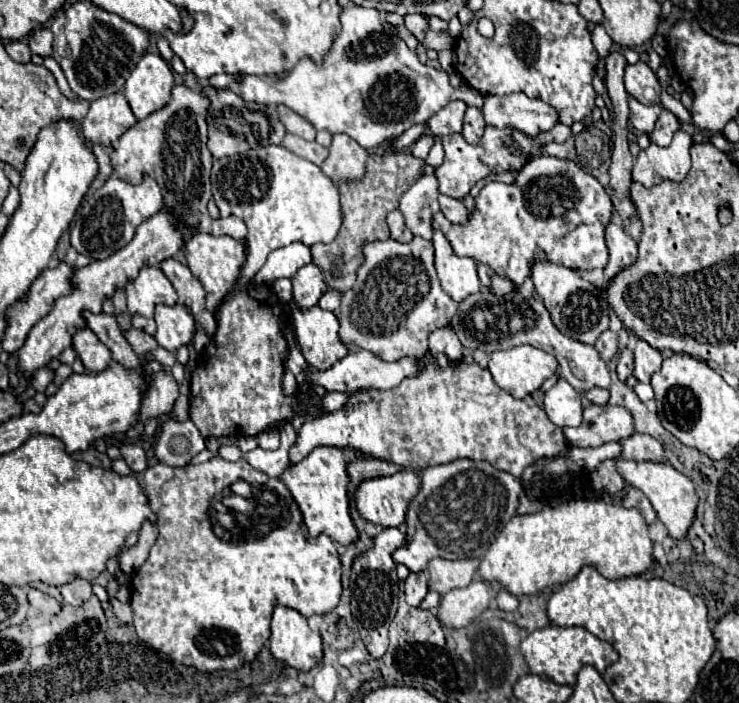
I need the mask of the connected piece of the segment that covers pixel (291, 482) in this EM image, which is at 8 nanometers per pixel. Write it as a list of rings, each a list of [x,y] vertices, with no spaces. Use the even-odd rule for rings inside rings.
[[[318,447],[304,461],[290,465],[280,475],[280,481],[288,487],[294,501],[298,503],[298,509],[302,513],[302,521],[304,521],[310,537],[318,537],[324,533],[340,545],[348,545],[348,543],[358,539],[358,531],[356,531],[352,517],[350,517],[350,511],[348,511],[346,465],[348,465],[348,461],[344,459],[340,449]]]

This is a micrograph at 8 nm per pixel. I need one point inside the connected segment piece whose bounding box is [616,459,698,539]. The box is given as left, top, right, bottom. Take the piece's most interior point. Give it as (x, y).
(672, 494)

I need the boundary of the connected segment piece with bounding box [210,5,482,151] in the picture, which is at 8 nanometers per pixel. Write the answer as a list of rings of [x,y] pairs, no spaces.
[[[358,5],[346,7],[340,15],[340,23],[342,29],[334,37],[322,63],[304,57],[284,79],[242,75],[242,83],[236,83],[232,75],[224,73],[210,77],[210,85],[216,89],[234,89],[234,93],[246,101],[286,105],[310,121],[314,129],[326,129],[332,135],[346,133],[368,151],[402,135],[412,125],[426,123],[452,99],[460,99],[478,109],[482,107],[482,95],[476,89],[470,89],[466,83],[452,87],[446,71],[420,63],[416,53],[408,49],[386,21],[382,21],[382,15],[376,9]]]

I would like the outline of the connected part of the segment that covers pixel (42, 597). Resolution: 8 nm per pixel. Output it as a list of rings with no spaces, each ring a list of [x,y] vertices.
[[[28,587],[28,601],[32,607],[36,607],[48,615],[56,615],[60,611],[60,603],[56,599],[52,599],[50,595],[46,595],[34,587]]]

